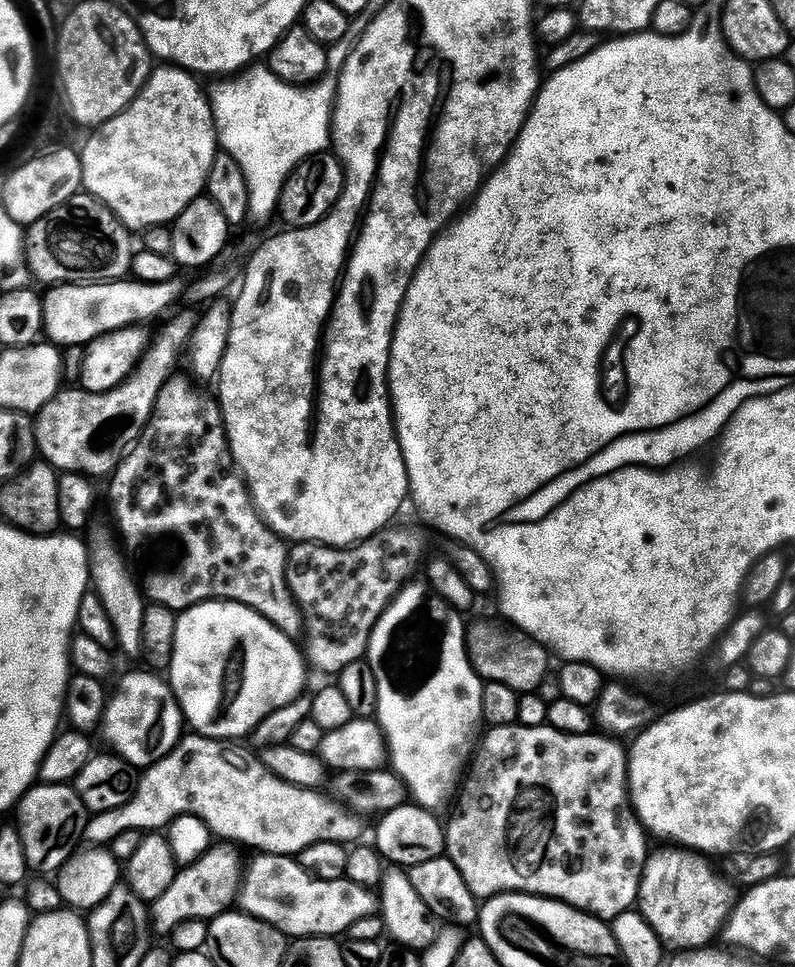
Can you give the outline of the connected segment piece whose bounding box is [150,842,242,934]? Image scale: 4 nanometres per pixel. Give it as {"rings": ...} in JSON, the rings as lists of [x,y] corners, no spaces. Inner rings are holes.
{"rings":[[[220,842],[209,848],[202,858],[198,858],[198,862],[181,867],[174,882],[170,882],[170,890],[166,890],[166,894],[162,894],[162,898],[151,905],[150,916],[155,931],[157,928],[164,934],[170,934],[187,920],[210,922],[229,911],[237,903],[242,891],[242,864],[240,868],[240,856],[235,851],[239,852],[231,843]]]}

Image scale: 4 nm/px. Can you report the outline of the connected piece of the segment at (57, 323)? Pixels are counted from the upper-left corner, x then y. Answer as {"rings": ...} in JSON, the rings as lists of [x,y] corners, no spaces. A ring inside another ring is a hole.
{"rings":[[[132,278],[115,281],[58,284],[43,293],[44,332],[57,346],[86,346],[118,329],[147,323],[166,311],[180,292],[179,283],[146,284]],[[48,292],[48,293],[47,293]]]}

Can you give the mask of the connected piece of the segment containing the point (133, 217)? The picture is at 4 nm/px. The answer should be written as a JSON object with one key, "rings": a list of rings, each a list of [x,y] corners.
{"rings":[[[157,67],[139,94],[117,116],[95,129],[82,147],[83,191],[105,204],[133,233],[143,233],[145,228],[159,224],[171,225],[190,202],[205,195],[218,141],[212,106],[199,82],[193,73],[182,68]]]}

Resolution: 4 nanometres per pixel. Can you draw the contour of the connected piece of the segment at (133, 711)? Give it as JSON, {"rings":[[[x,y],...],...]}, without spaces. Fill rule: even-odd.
{"rings":[[[143,671],[121,678],[116,692],[114,688],[111,693],[102,725],[102,733],[112,743],[111,751],[137,770],[150,768],[169,756],[186,728],[184,713],[172,693],[171,683],[155,671]]]}

